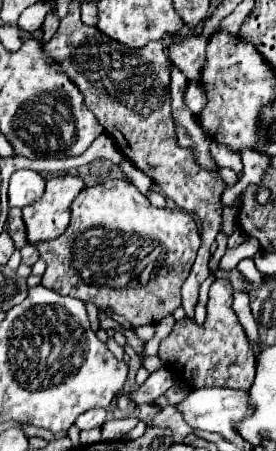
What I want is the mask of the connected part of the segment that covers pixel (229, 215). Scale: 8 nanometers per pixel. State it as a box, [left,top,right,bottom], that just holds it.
[222,207,238,235]

